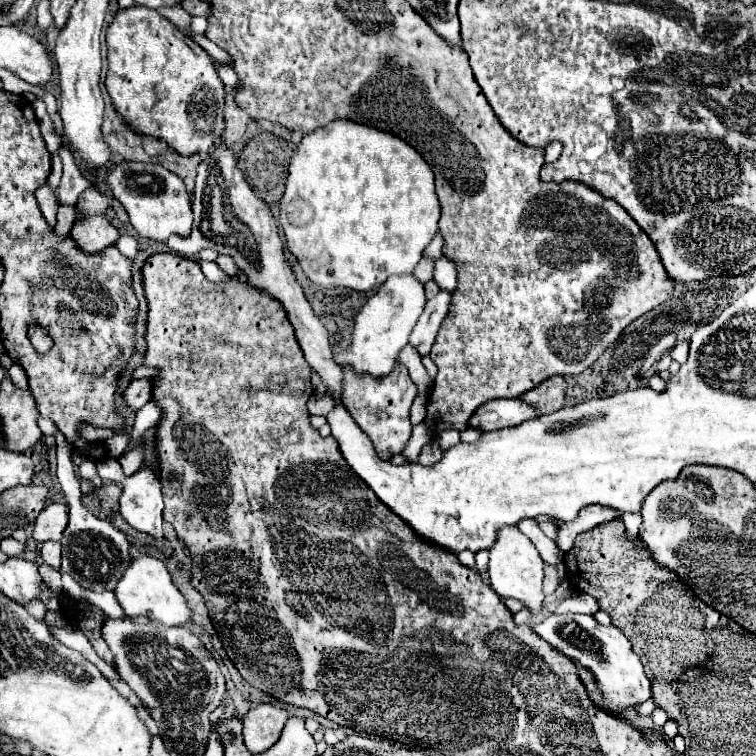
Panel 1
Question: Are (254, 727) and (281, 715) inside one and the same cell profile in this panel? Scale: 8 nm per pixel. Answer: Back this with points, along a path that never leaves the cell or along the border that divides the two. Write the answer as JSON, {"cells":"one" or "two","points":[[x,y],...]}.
{"cells":"one","points":[[260,712]]}

